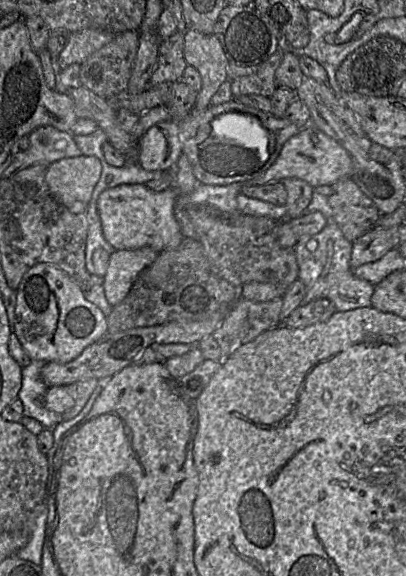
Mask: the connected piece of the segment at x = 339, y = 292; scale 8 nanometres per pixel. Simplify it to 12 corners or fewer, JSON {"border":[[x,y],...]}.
{"border":[[330,186],[306,210],[327,219],[295,246],[302,305],[331,300],[338,312],[372,306],[375,285],[350,266],[352,242],[333,218]]}

